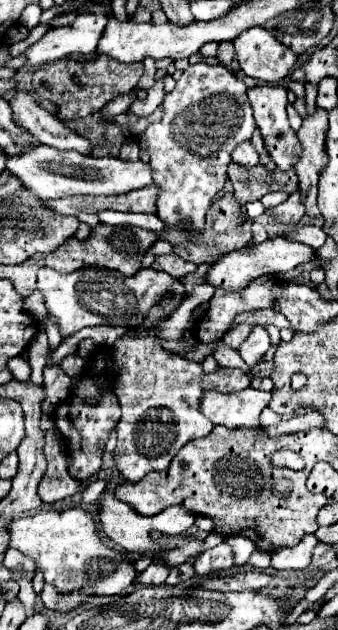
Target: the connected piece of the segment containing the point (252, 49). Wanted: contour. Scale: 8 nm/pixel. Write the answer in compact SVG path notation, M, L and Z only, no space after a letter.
M254 25L232 39L240 69L266 85L286 81L298 63L298 55L282 45L262 25Z

